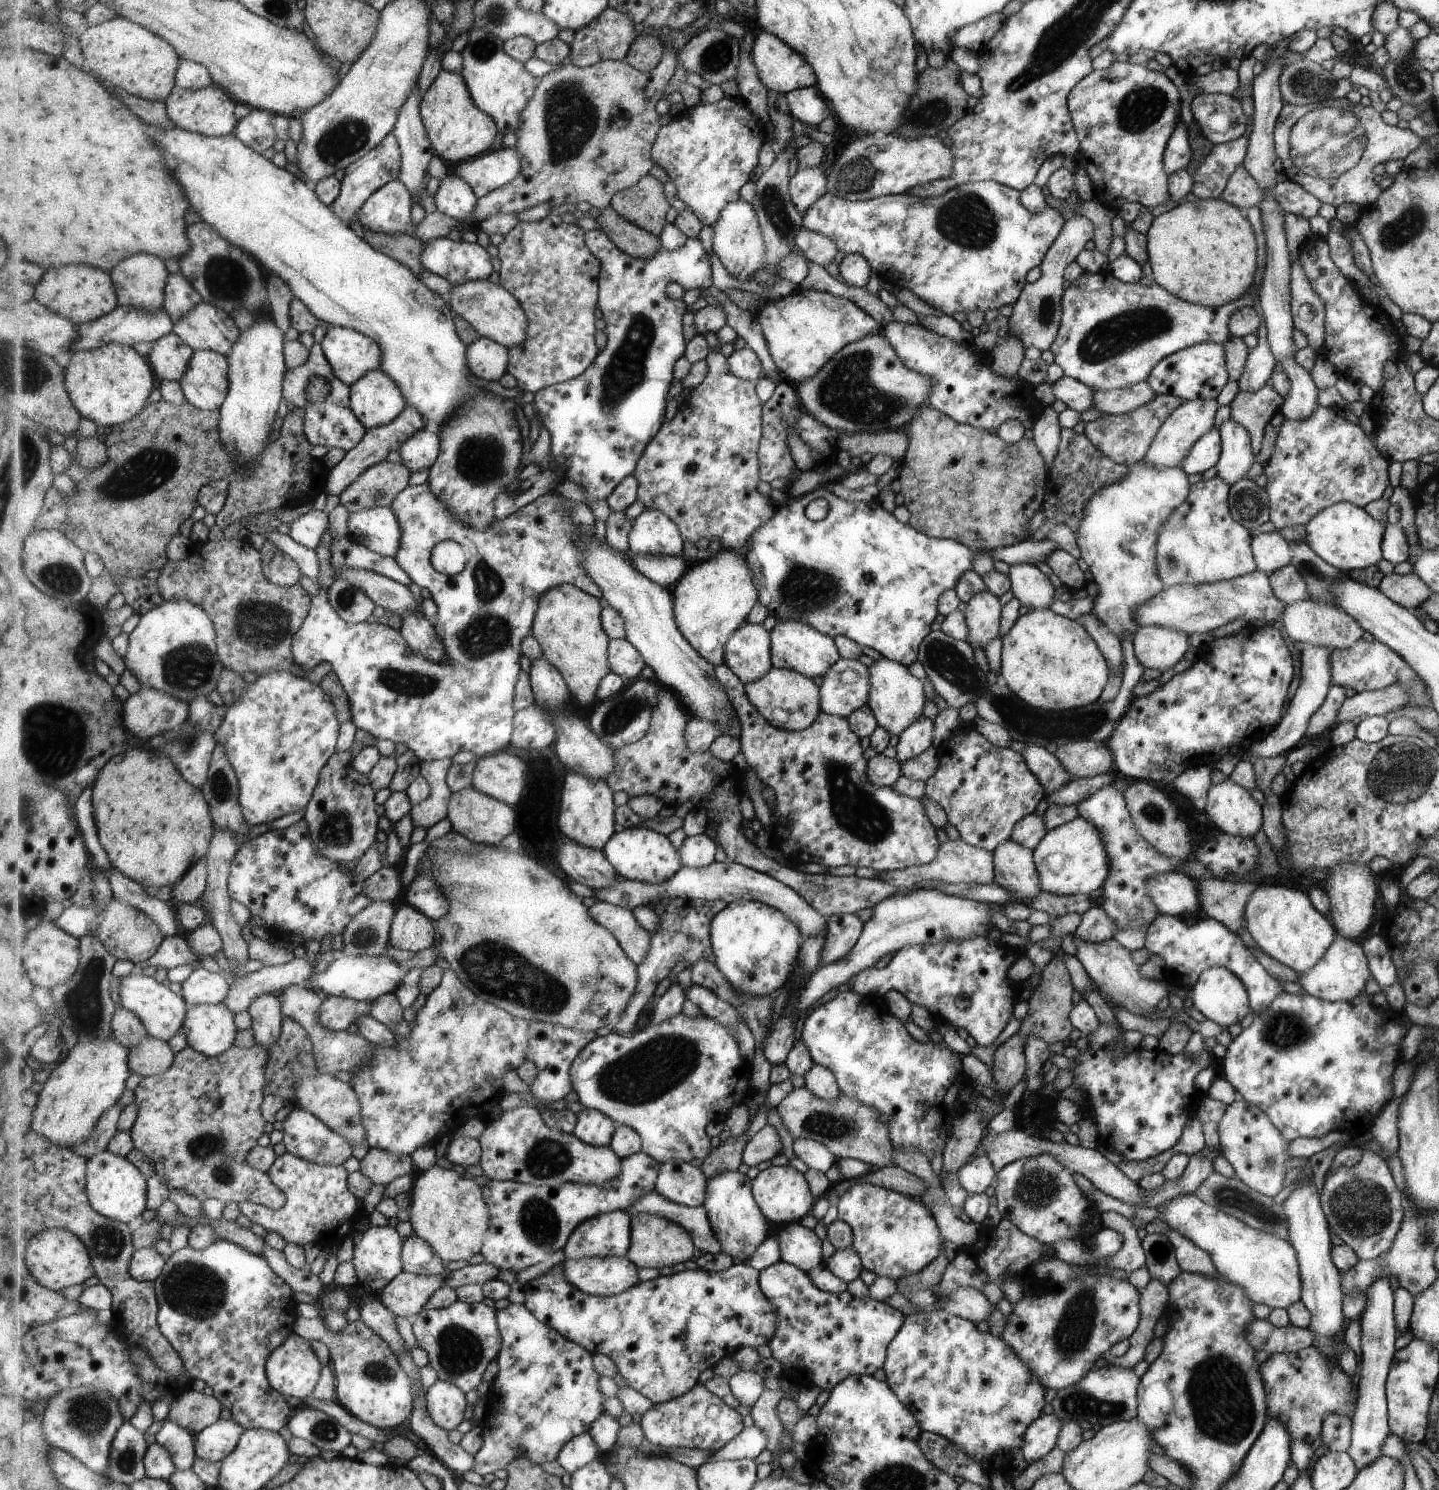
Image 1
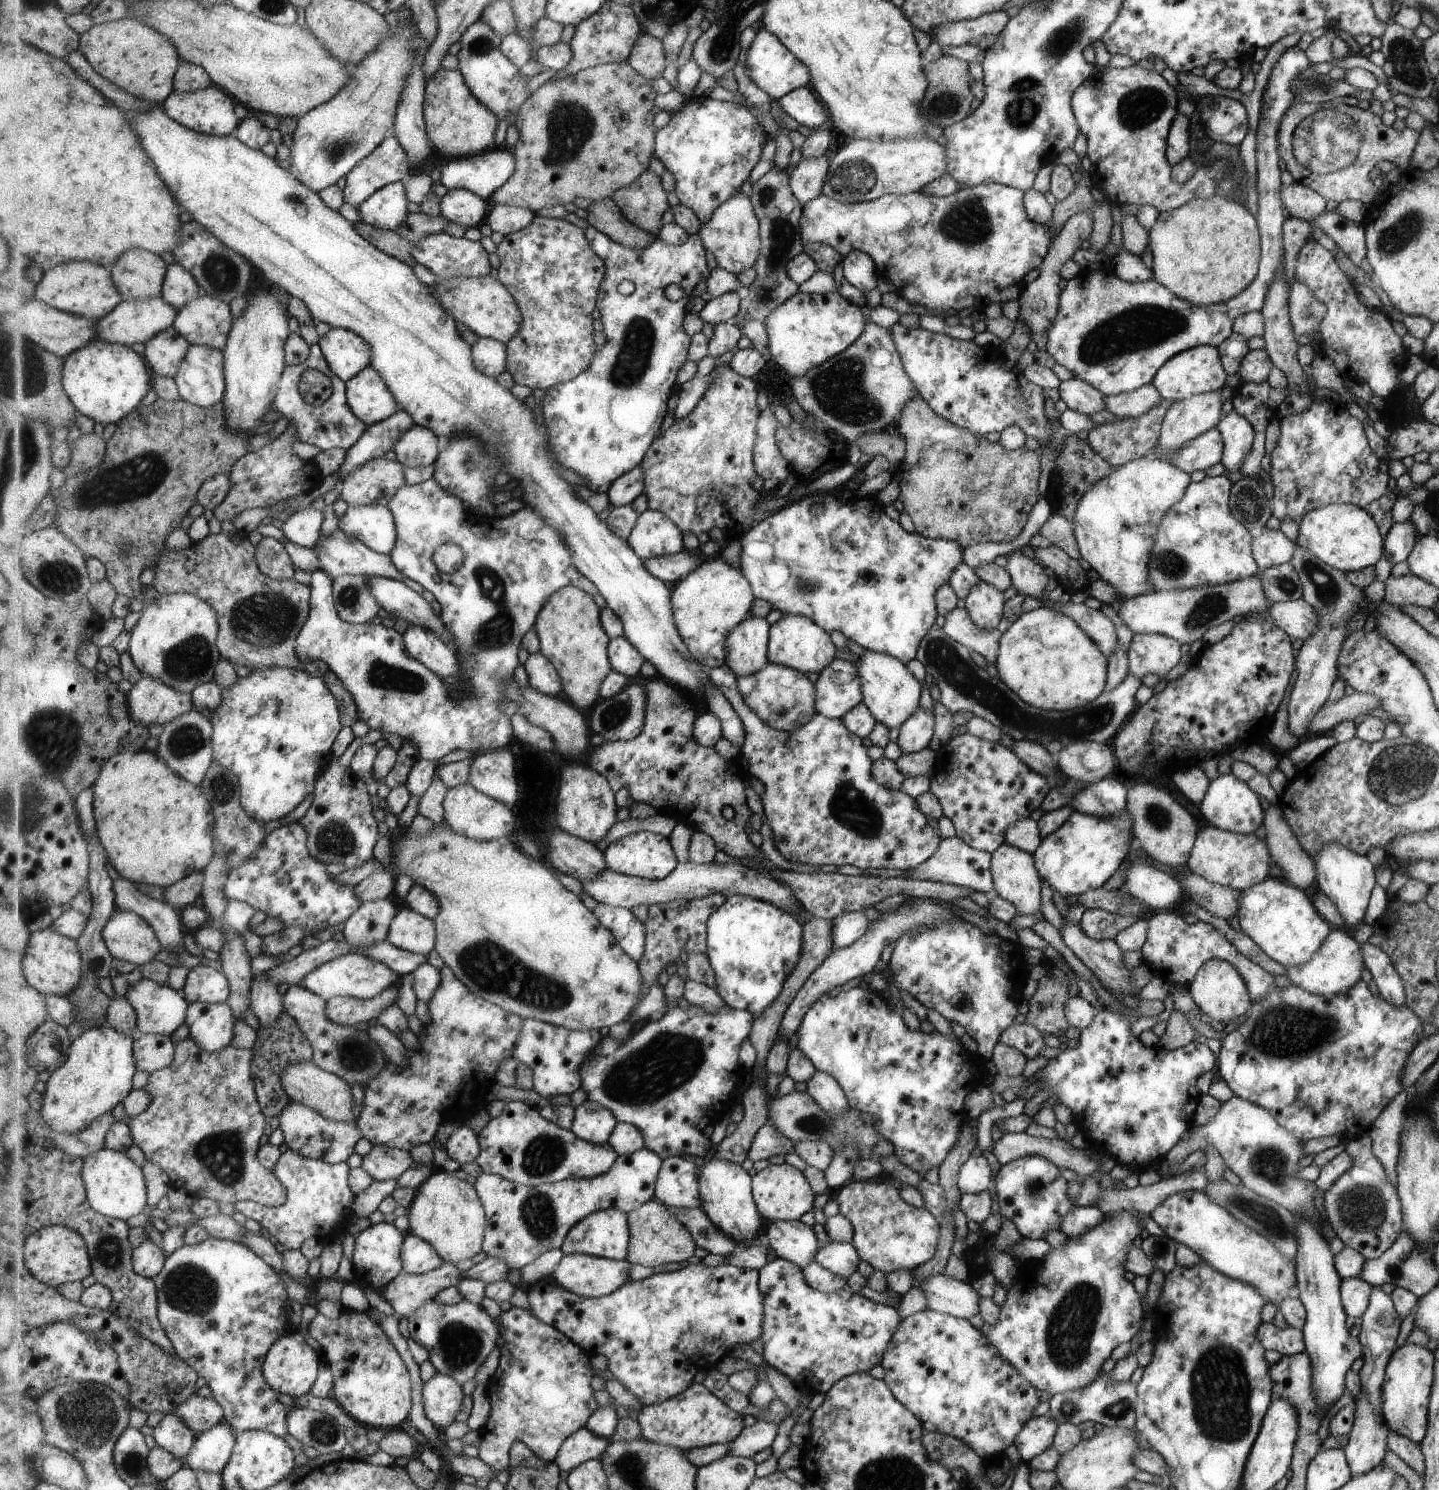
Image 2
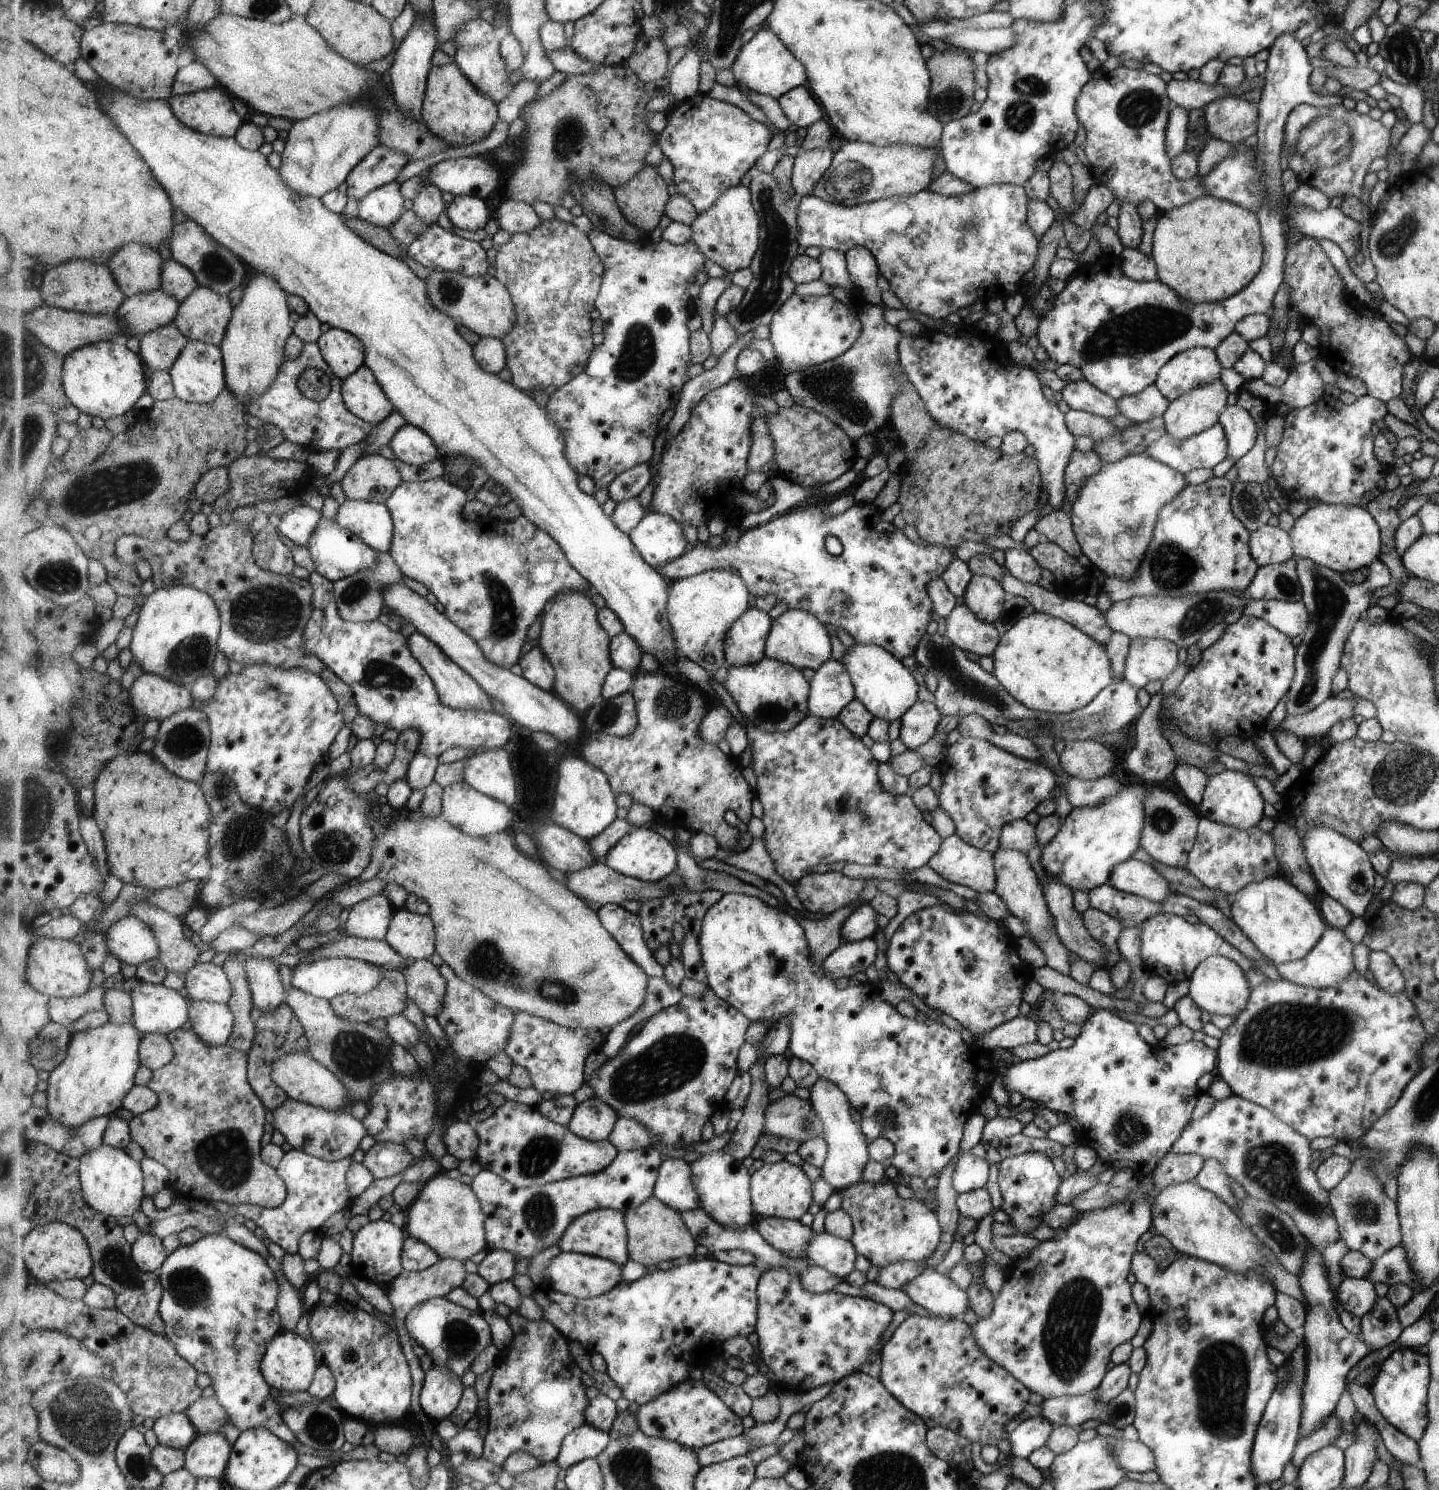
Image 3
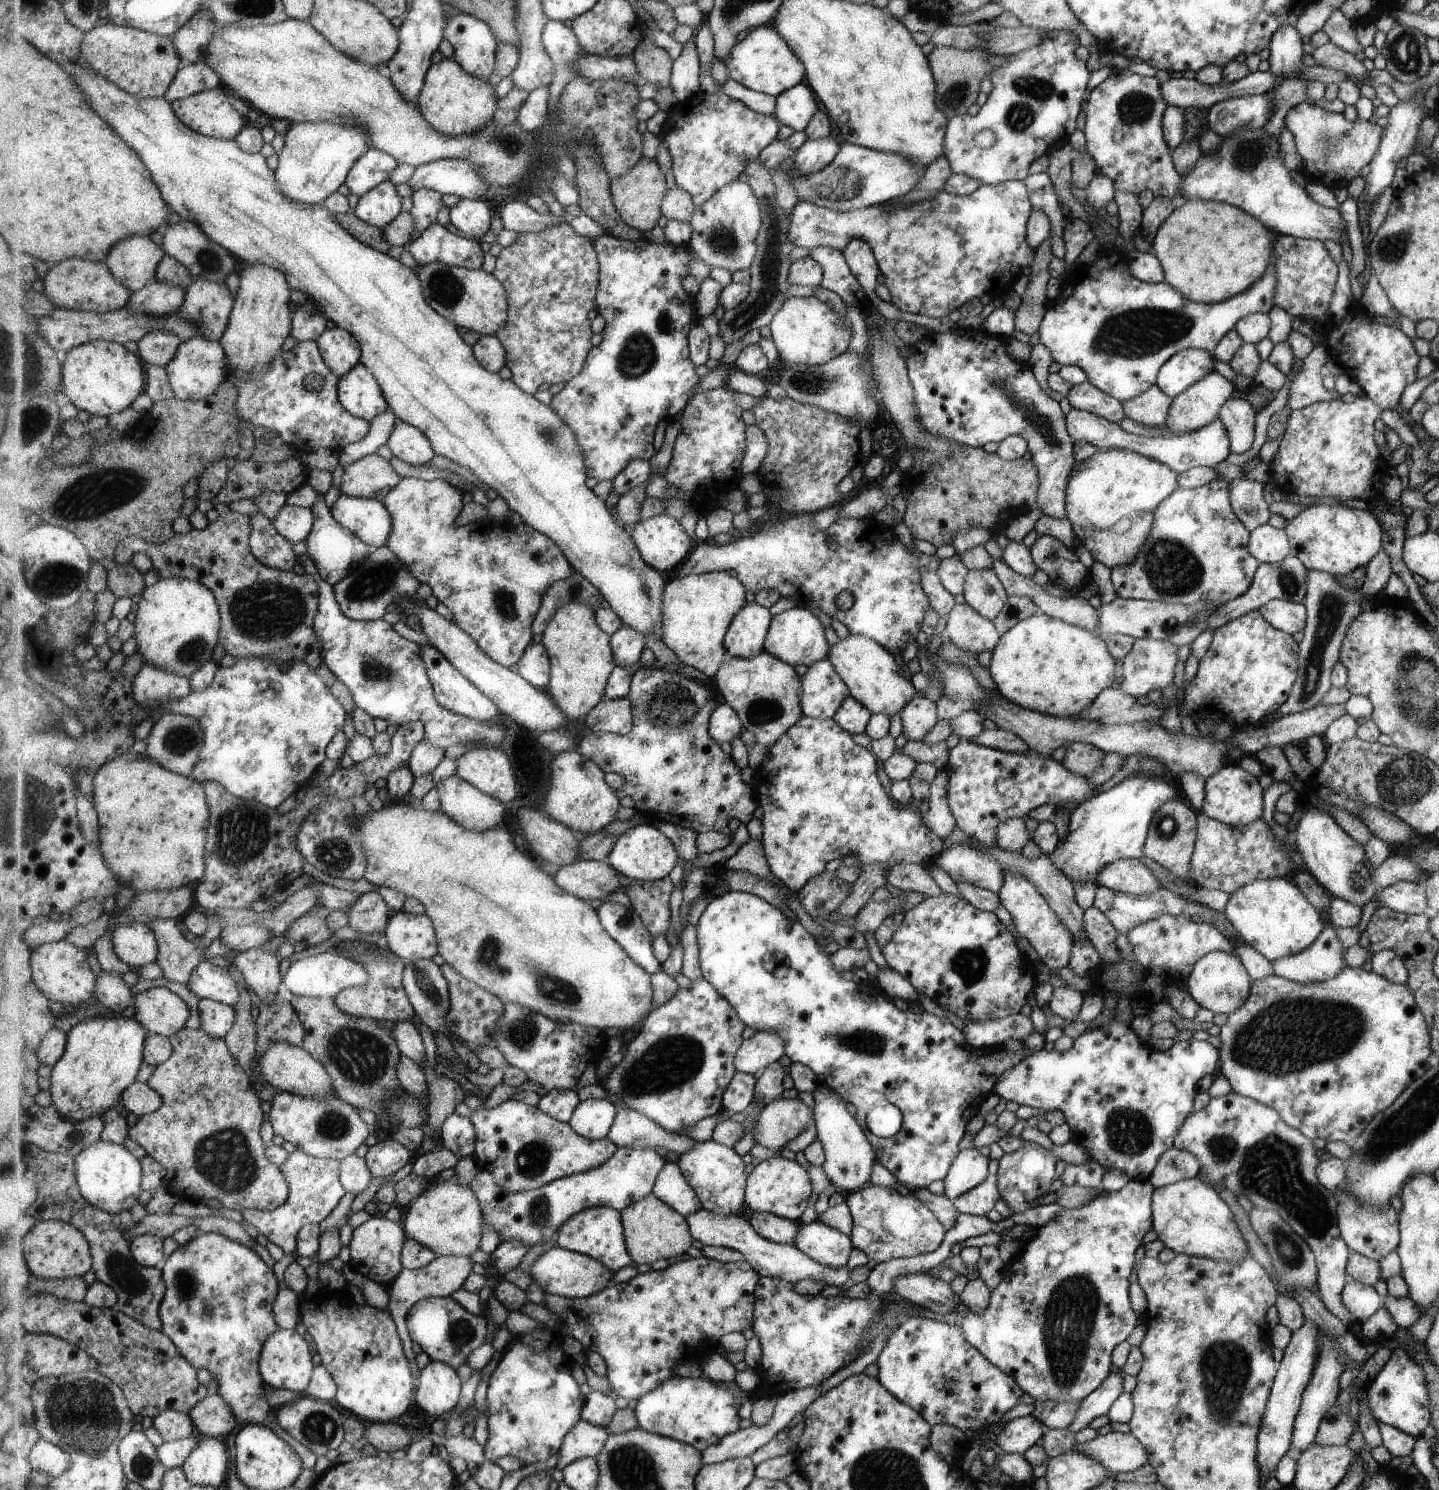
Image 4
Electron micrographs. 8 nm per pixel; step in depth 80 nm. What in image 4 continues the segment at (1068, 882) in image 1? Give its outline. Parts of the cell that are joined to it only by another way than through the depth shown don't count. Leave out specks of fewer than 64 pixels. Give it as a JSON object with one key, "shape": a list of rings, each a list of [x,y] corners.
{"shape":[[[1156,776],[1125,777],[1110,790],[1097,793],[1070,812],[1068,833],[1057,841],[1055,848],[1048,854],[1050,863],[1071,882],[1095,883],[1105,865],[1119,859],[1139,859],[1143,856],[1144,840],[1152,814],[1171,796],[1175,796],[1173,788]]]}

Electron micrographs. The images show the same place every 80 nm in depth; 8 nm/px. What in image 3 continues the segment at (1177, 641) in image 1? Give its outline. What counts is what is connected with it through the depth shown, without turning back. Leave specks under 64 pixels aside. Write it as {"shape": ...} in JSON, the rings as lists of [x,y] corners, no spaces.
{"shape":[[[1130,639],[1122,678],[1132,687],[1143,688],[1149,680],[1162,682],[1177,664],[1177,645],[1167,639]]]}

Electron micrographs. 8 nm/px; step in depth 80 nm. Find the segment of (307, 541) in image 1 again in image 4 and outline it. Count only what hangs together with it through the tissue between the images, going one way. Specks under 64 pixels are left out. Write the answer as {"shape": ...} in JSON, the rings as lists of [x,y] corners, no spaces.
{"shape":[[[286,503],[275,517],[275,528],[292,543],[307,540],[314,527],[316,516],[309,507]]]}

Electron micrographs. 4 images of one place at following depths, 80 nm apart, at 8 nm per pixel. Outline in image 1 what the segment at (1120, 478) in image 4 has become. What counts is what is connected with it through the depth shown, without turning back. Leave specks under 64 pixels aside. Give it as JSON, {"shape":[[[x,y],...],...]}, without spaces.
{"shape":[[[1137,462],[1118,483],[1101,487],[1084,504],[1083,516],[1075,534],[1080,557],[1088,566],[1088,577],[1099,587],[1098,593],[1091,598],[1090,613],[1116,637],[1128,633],[1132,638],[1139,628],[1136,608],[1165,588],[1156,571],[1156,540],[1168,516],[1187,498],[1188,489],[1187,475],[1181,468]]]}

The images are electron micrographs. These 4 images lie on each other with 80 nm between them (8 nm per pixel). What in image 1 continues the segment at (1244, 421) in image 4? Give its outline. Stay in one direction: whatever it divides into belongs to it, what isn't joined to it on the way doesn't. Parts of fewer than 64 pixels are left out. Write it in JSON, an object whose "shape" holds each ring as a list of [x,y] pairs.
{"shape":[[[1230,418],[1219,426],[1219,434],[1220,456],[1214,465],[1215,476],[1232,485],[1245,476],[1254,462],[1250,438],[1245,428]]]}

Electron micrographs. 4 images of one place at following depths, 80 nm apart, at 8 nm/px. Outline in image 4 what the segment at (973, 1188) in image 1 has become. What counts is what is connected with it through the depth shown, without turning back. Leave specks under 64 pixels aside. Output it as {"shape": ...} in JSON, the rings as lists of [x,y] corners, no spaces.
{"shape":[[[974,1146],[963,1149],[953,1160],[948,1173],[942,1178],[944,1195],[949,1199],[963,1194],[983,1182],[988,1175],[988,1157],[977,1152]]]}

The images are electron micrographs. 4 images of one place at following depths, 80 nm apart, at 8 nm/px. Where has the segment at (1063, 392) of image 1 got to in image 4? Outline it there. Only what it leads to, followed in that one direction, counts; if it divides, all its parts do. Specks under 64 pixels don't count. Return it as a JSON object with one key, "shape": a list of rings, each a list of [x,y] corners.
{"shape":[[[1087,381],[1071,385],[1064,397],[1073,409],[1092,412],[1112,423],[1118,424],[1125,417],[1120,401]]]}

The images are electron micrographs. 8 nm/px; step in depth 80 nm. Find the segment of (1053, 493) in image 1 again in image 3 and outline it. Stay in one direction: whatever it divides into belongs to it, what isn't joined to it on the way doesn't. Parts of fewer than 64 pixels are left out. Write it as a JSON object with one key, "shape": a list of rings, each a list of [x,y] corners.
{"shape":[[[1073,450],[1071,460],[1064,470],[1064,498],[1059,509],[1070,514],[1071,504],[1077,496],[1077,491],[1086,484],[1088,476],[1095,474],[1101,468],[1102,463],[1095,451],[1078,452]]]}

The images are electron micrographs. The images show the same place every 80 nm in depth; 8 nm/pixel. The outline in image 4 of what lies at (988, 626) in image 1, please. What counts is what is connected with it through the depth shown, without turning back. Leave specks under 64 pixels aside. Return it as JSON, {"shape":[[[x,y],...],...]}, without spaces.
{"shape":[[[991,569],[968,571],[962,595],[975,612],[989,620],[995,618],[1008,597],[1000,579]]]}

